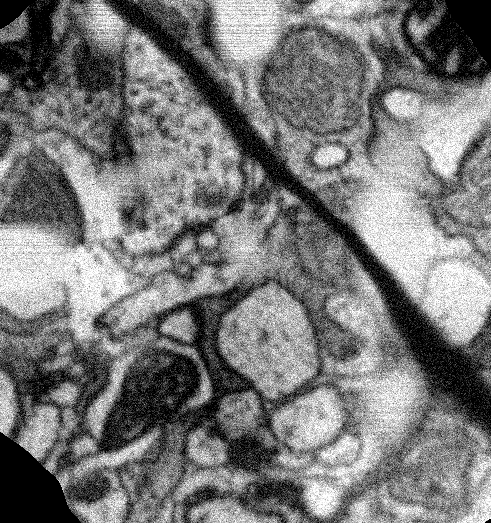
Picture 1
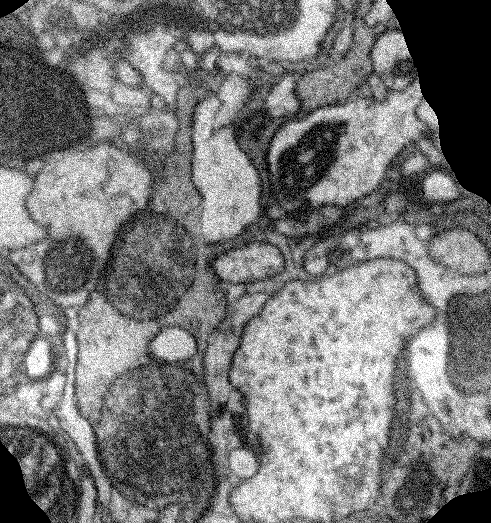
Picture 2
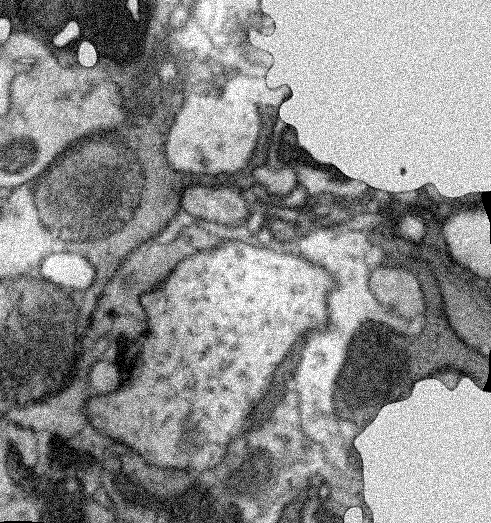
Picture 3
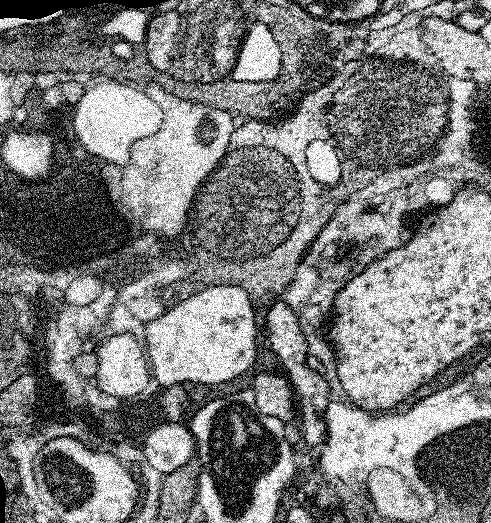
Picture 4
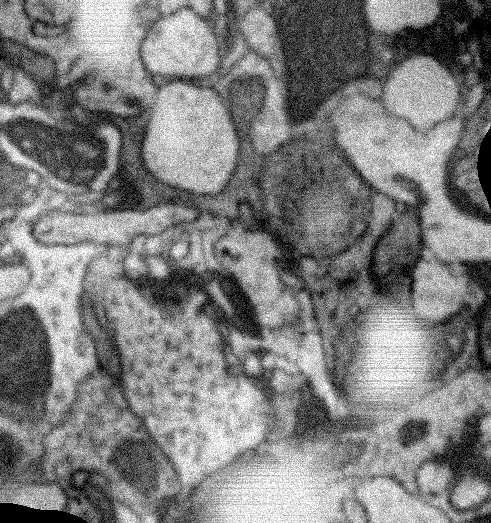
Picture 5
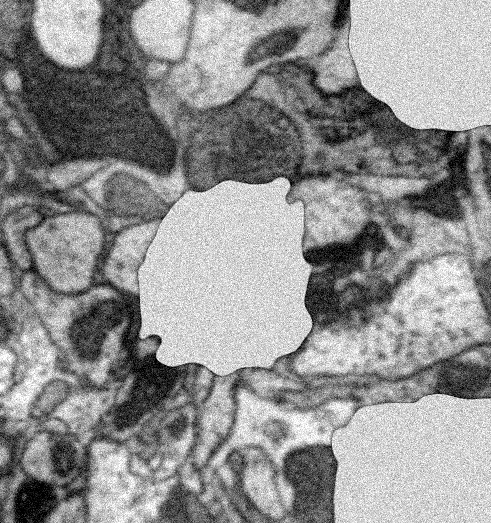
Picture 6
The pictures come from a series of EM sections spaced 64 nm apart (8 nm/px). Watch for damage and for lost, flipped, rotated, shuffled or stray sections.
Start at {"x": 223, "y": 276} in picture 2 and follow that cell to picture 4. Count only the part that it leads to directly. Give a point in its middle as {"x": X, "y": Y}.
{"x": 286, "y": 337}

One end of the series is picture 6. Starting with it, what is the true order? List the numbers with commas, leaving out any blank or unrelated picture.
6, 5, 1, 4, 3, 2

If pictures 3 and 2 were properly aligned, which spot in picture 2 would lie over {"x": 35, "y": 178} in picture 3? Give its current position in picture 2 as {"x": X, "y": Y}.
{"x": 94, "y": 282}

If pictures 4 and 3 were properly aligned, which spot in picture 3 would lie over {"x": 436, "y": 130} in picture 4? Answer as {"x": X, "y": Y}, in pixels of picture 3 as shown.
{"x": 43, "y": 386}

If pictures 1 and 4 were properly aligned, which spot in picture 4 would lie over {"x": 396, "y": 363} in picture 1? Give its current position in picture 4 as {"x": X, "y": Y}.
{"x": 107, "y": 275}

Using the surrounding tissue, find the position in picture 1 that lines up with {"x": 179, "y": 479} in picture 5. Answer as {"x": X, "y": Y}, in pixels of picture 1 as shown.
{"x": 127, "y": 33}

